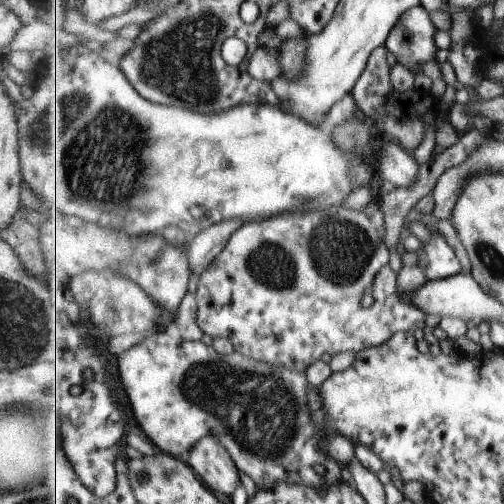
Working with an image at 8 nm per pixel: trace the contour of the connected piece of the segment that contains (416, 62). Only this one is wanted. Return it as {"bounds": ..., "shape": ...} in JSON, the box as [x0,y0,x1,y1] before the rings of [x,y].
{"bounds":[385,6,437,76],"shape":[[[419,6],[409,10],[393,28],[385,47],[396,57],[397,63],[417,76],[419,66],[435,60],[437,28],[429,12]]]}

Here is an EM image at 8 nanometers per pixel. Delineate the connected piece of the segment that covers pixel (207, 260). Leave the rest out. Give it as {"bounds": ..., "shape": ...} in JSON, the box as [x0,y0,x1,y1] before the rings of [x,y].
{"bounds":[188,219,244,275],"shape":[[[240,219],[224,221],[189,238],[188,264],[192,274],[203,275],[226,250],[232,235],[244,224]]]}

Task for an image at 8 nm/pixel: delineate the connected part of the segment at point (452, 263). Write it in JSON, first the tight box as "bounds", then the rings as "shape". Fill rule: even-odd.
{"bounds":[418,228,461,280],"shape":[[[430,228],[430,239],[418,250],[418,267],[425,272],[427,279],[440,280],[461,273],[461,262],[455,256],[455,250],[449,246],[437,230]]]}

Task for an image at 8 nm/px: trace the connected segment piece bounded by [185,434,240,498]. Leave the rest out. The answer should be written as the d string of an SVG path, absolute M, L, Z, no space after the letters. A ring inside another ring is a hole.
M215 434L205 436L186 455L185 460L214 494L229 498L239 486L239 470L223 444L213 436Z

